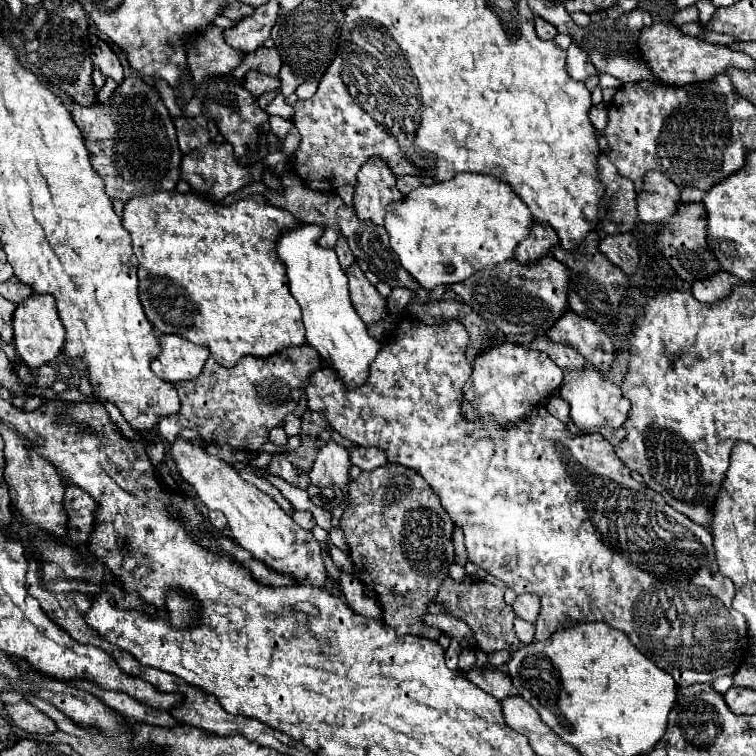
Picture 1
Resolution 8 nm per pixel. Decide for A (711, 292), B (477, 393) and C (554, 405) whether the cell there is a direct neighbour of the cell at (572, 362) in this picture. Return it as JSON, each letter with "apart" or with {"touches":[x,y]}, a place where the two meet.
{"A":"apart","B":{"touches":[548,357]},"C":"apart"}

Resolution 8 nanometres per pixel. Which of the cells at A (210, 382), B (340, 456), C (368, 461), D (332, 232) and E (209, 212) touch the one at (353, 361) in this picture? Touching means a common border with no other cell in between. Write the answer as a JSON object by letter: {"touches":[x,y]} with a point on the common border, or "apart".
{"A":{"touches":[316,351]},"B":"apart","C":"apart","D":{"touches":[323,245]},"E":{"touches":[288,282]}}

